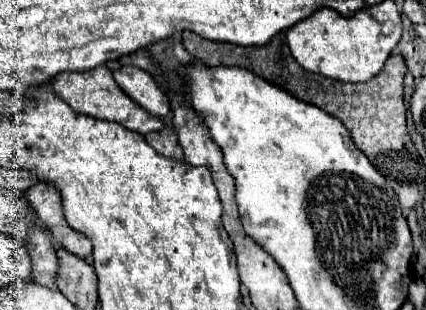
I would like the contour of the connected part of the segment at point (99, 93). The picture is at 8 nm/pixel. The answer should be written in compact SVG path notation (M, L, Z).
M104 65L94 67L90 71L82 71L82 73L60 73L54 83L52 83L54 91L58 97L62 97L74 111L80 111L84 115L90 115L94 119L104 119L104 121L114 121L124 125L130 131L136 131L140 135L152 133L152 131L160 131L166 127L164 119L160 117L152 117L150 113L146 115L146 111L132 101L114 81L112 71Z

